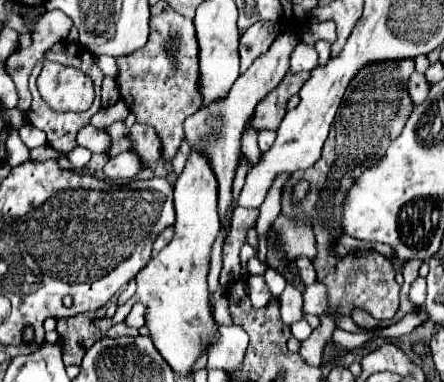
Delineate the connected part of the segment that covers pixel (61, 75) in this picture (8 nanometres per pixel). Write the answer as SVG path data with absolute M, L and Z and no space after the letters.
M44 62L36 84L44 102L60 112L86 111L95 97L93 82L82 70L58 62Z

